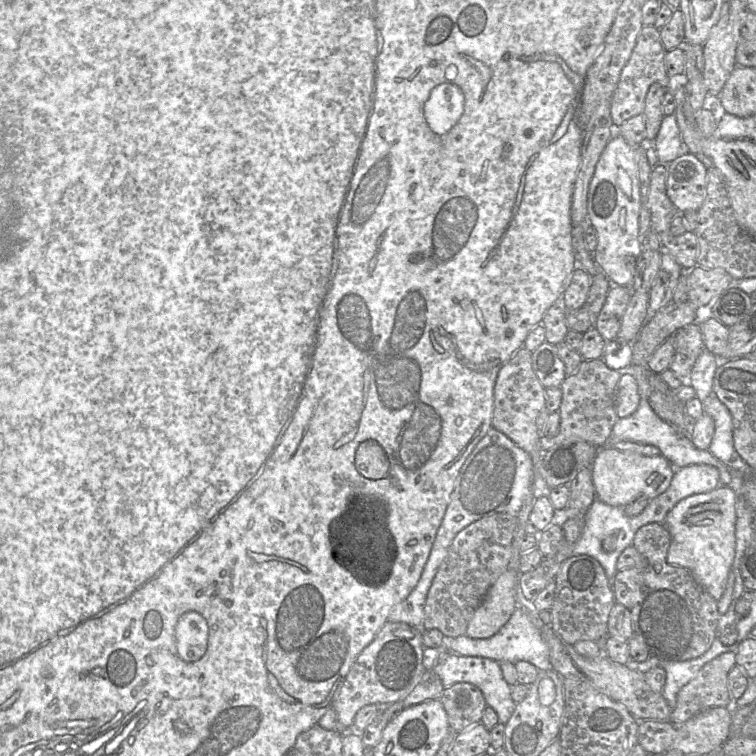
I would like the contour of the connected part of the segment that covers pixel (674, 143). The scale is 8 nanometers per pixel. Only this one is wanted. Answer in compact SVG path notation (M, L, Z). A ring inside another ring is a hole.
M674 114L663 117L659 132L652 144L660 163L670 163L688 153Z

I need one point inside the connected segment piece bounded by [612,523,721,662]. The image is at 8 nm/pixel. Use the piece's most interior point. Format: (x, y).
(676, 619)

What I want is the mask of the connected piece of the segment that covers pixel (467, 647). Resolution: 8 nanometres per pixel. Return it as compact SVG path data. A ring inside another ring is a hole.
M518 581L517 608L513 612L513 614L509 618L509 620L506 622L506 624L495 635L493 635L490 638L486 638L486 639L471 638L471 637L467 636L467 635L461 635L461 636L458 636L456 638L446 638L446 636L444 636L444 643L443 643L442 646L446 647L450 653L454 653L454 654L457 654L459 656L480 656L480 657L486 657L486 658L493 659L493 660L495 660L497 662L508 661L508 662L516 663L517 661L527 661L527 662L530 662L531 664L533 664L538 670L553 670L552 664L551 664L550 659L549 659L549 652L548 652L547 645L545 644L545 642L543 641L543 639L541 637L540 629L541 629L541 626L545 625L545 624L540 619L539 612L540 611L537 611L533 607L533 602L532 601L525 600L522 597L522 594L521 594L521 592L519 590L519 581Z

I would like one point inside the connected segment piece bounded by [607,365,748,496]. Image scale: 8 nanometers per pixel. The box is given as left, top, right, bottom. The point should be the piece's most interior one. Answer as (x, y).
(643, 426)

